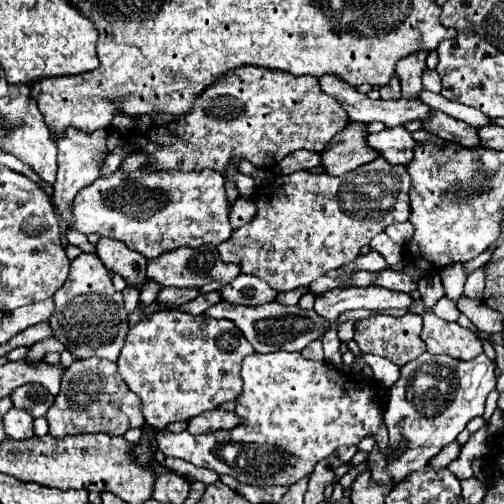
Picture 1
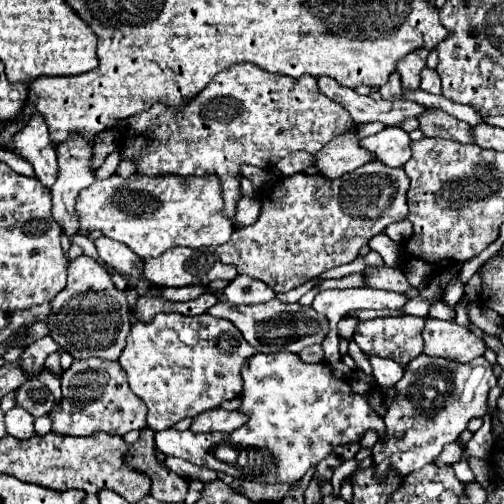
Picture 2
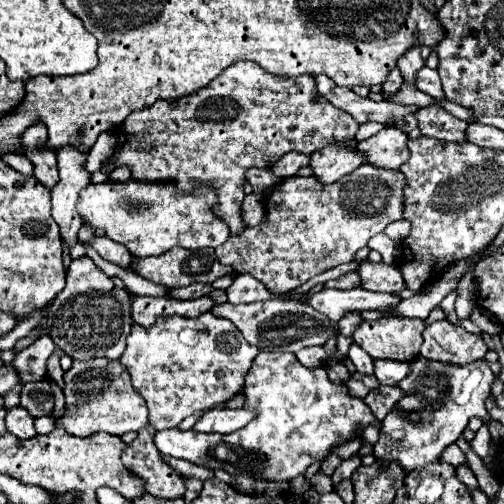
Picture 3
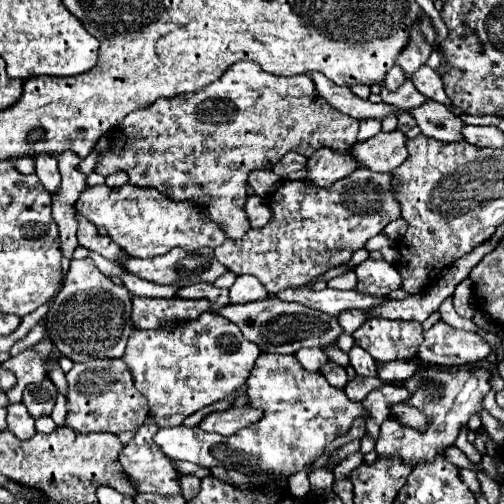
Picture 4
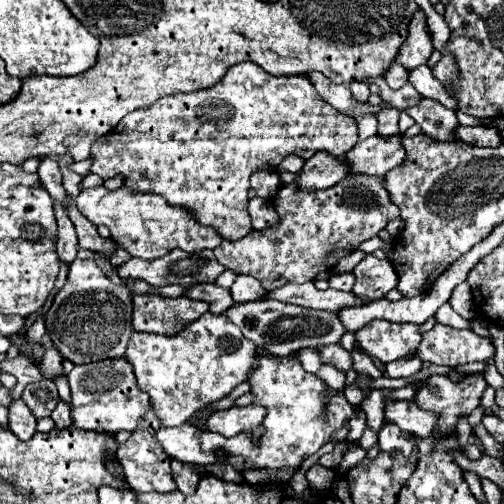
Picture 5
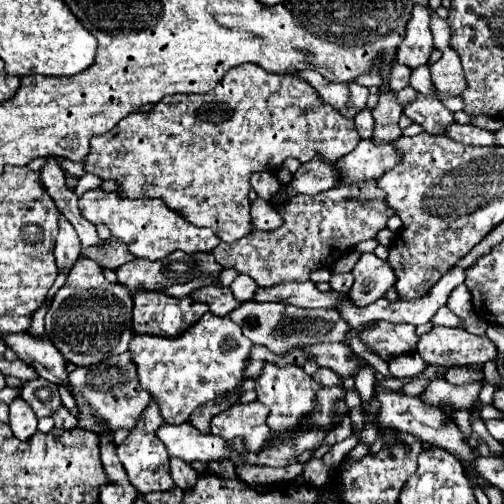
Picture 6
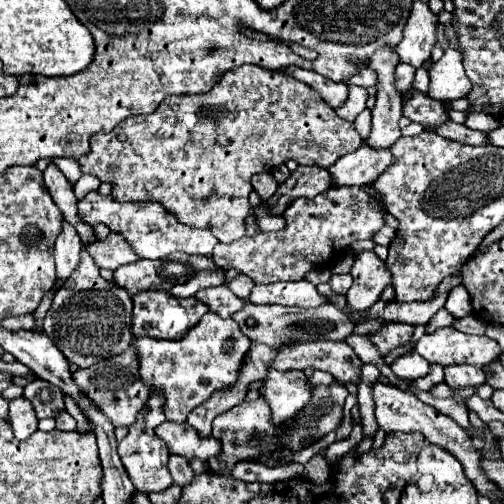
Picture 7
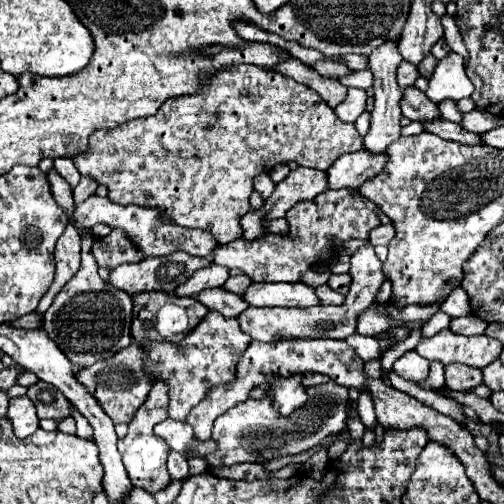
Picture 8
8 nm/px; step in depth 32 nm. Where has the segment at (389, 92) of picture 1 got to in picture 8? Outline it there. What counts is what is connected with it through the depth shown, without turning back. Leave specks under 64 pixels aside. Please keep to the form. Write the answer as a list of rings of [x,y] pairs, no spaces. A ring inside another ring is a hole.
[[[402,62],[400,64],[400,68],[398,68],[398,84],[404,88],[408,88],[408,86],[412,86],[414,82],[416,82],[416,78],[418,78],[418,68],[416,66],[412,66],[410,62]]]

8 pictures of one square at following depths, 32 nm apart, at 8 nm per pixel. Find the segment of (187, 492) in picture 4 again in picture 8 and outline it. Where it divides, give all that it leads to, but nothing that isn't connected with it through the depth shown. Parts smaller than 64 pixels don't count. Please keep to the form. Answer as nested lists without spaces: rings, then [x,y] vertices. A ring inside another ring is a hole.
[[[170,452],[168,456],[168,472],[172,476],[172,480],[182,480],[188,478],[188,464],[186,460],[182,460],[182,456],[178,452]]]

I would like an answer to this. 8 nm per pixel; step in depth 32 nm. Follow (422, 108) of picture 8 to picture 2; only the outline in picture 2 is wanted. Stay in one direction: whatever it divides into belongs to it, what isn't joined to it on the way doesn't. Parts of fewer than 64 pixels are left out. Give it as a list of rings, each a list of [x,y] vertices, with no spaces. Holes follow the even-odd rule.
[[[426,108],[420,114],[420,130],[424,136],[432,138],[442,138],[442,140],[456,140],[460,144],[470,144],[470,126],[462,120],[456,120],[454,116],[446,114],[440,108]]]

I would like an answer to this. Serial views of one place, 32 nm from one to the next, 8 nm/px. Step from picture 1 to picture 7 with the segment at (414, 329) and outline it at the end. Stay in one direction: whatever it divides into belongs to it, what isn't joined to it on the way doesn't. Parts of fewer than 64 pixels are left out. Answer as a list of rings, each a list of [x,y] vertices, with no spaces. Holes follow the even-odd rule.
[[[386,324],[380,332],[376,334],[370,334],[370,338],[374,340],[374,344],[378,346],[380,354],[388,354],[390,350],[394,350],[396,346],[402,346],[402,344],[408,344],[412,340],[412,332],[414,332],[414,326],[410,324]]]

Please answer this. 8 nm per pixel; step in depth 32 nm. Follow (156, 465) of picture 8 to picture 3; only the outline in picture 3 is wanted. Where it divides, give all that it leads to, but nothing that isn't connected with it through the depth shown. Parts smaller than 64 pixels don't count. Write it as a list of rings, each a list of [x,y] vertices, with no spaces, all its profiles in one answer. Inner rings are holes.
[[[152,424],[140,428],[136,440],[122,452],[122,464],[130,474],[144,482],[144,492],[164,500],[180,498],[184,496],[184,482],[158,452],[154,434],[156,428],[152,428]]]

